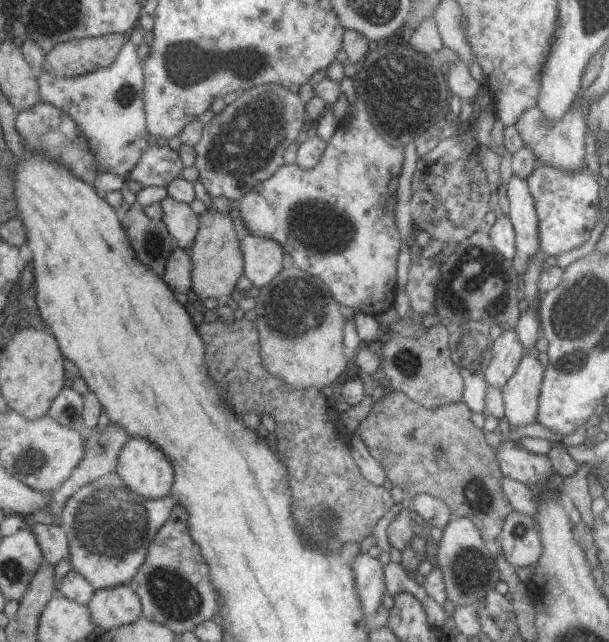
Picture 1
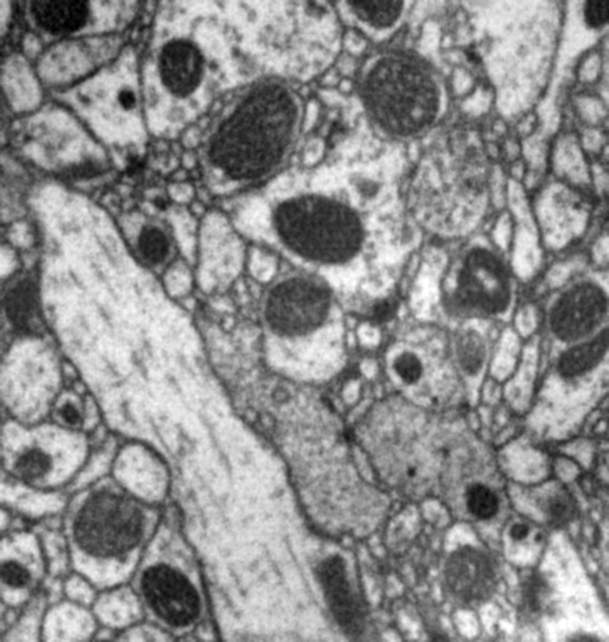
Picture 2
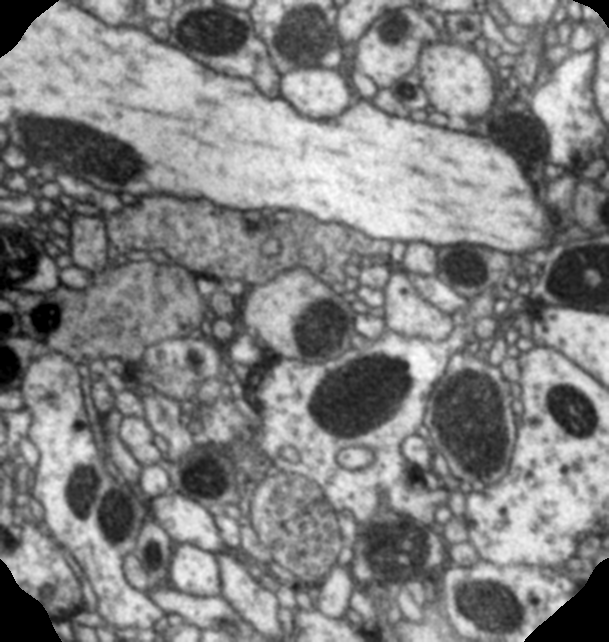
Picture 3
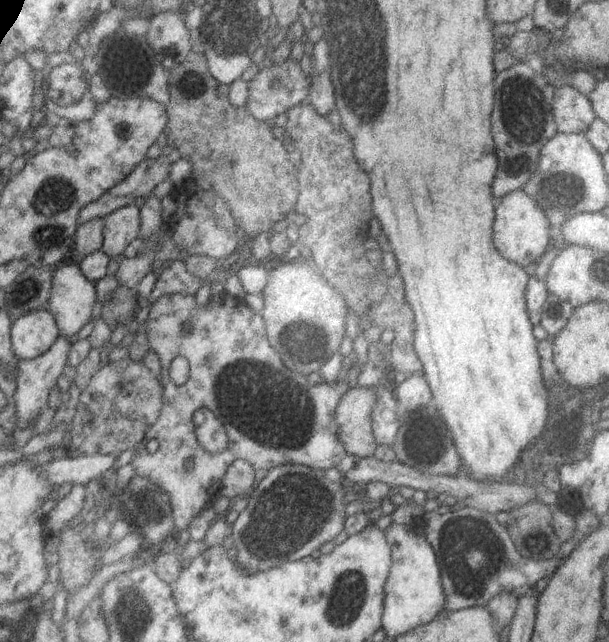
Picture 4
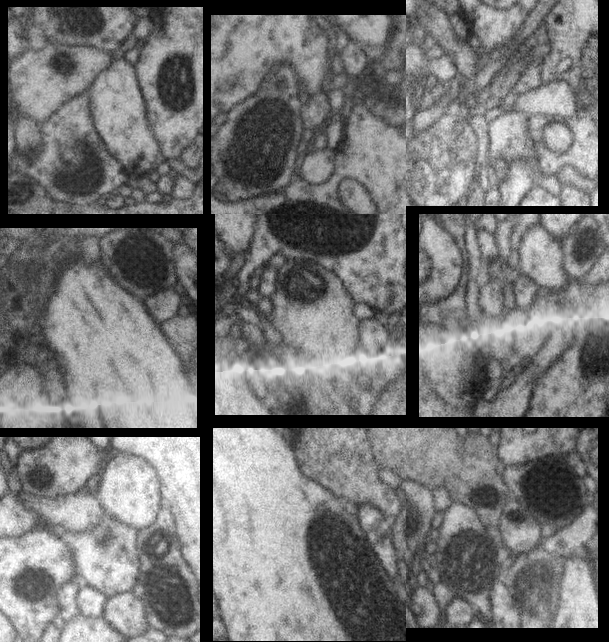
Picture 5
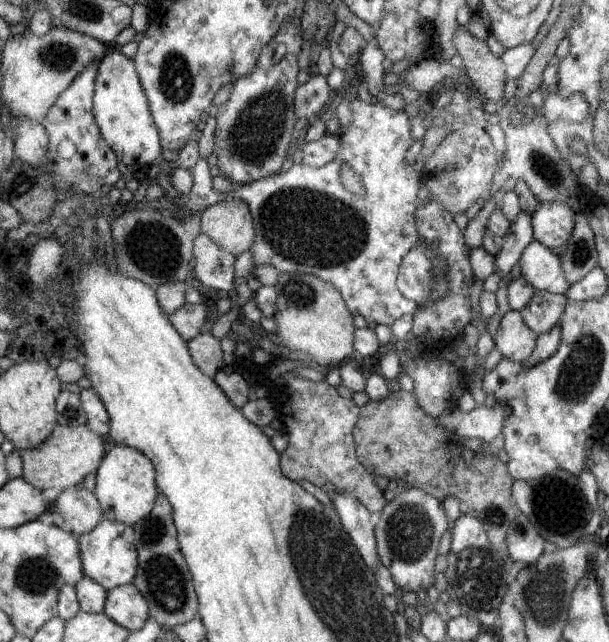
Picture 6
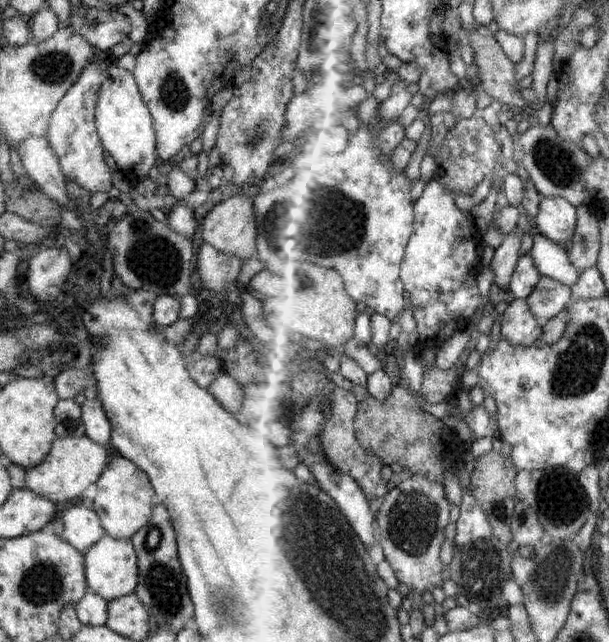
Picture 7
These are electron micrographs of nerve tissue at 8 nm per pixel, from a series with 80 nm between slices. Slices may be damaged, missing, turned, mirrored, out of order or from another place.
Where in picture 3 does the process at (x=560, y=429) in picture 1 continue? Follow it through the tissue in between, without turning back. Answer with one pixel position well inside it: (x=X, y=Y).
(x=98, y=518)

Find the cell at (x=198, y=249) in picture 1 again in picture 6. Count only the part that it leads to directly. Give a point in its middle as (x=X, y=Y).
(x=229, y=222)

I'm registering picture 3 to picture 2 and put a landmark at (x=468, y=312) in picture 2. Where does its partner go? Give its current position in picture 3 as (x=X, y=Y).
(x=194, y=442)

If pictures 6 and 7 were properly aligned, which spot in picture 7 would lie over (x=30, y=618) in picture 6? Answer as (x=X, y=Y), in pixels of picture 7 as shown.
(x=29, y=628)

